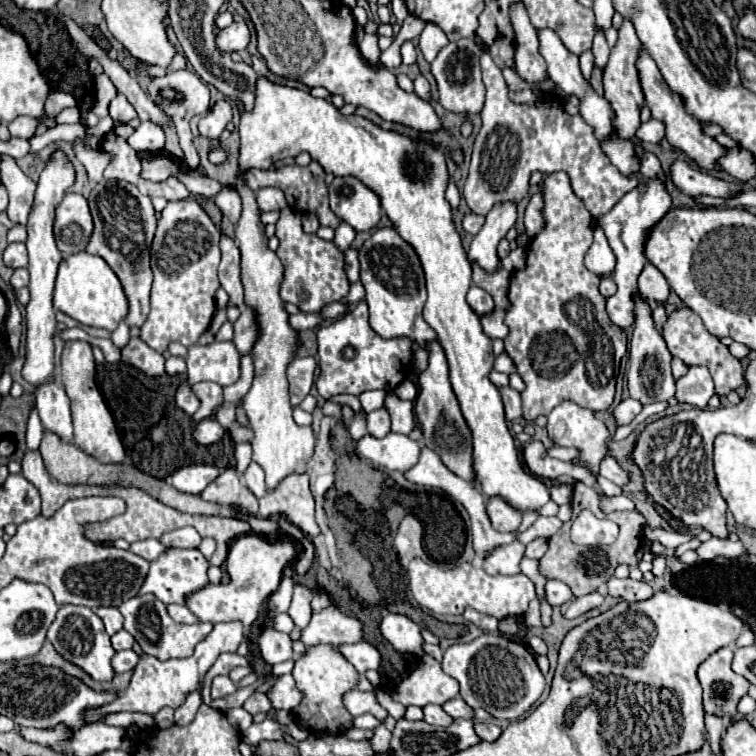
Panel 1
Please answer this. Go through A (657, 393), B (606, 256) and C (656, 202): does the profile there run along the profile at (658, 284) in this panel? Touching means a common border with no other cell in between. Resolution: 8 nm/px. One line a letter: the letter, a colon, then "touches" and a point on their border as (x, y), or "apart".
A: touches (642, 294)
B: apart
C: touches (639, 274)

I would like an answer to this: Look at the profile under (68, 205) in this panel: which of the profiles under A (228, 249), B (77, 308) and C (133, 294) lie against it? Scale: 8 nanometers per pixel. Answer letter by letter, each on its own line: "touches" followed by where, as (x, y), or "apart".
A: apart
B: touches (74, 253)
C: touches (92, 223)

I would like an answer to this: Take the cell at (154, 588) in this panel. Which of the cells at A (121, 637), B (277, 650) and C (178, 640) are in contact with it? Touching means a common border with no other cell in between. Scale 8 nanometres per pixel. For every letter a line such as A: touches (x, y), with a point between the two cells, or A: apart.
A: apart
B: apart
C: touches (153, 596)

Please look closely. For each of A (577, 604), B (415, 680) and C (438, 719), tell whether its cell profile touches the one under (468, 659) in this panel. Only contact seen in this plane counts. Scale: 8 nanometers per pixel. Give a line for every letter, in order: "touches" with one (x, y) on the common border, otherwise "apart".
A: apart
B: touches (451, 677)
C: apart

